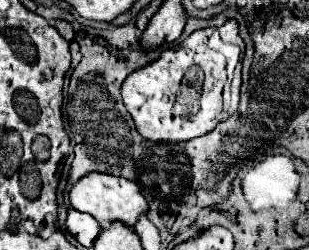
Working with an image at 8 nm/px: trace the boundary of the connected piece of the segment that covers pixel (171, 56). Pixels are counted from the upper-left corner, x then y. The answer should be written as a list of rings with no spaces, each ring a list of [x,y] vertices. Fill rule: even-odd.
[[[227,20],[221,28],[205,28],[193,32],[173,50],[161,52],[161,56],[155,62],[135,70],[123,82],[121,98],[135,122],[137,132],[153,142],[187,142],[203,134],[209,134],[219,122],[233,116],[239,104],[243,52],[245,52],[245,42],[239,36],[237,22]]]

